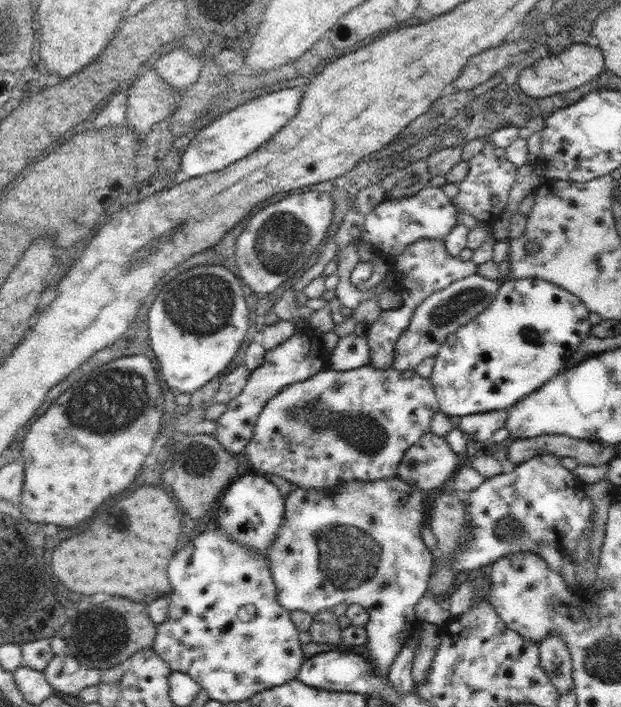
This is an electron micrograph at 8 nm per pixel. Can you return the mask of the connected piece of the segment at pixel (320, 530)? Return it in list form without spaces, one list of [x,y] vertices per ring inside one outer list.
[[[393,477],[390,479],[381,479],[377,482],[361,482],[354,480],[353,482],[344,483],[336,490],[304,490],[293,486],[290,494],[285,497],[284,521],[276,533],[276,539],[270,547],[268,547],[268,563],[272,573],[273,582],[276,586],[276,600],[280,602],[280,606],[284,606],[286,610],[304,610],[311,615],[319,613],[324,609],[331,609],[332,606],[345,602],[346,604],[356,603],[368,609],[368,622],[365,624],[366,634],[368,635],[368,661],[372,663],[372,671],[376,671],[378,675],[388,677],[388,669],[394,663],[396,655],[400,654],[400,649],[404,647],[404,643],[408,641],[408,637],[412,635],[412,631],[418,625],[416,618],[415,606],[426,590],[429,590],[429,579],[433,572],[434,554],[422,540],[421,528],[427,525],[427,502],[424,497],[424,490],[418,490],[416,486],[400,481],[400,478]]]

